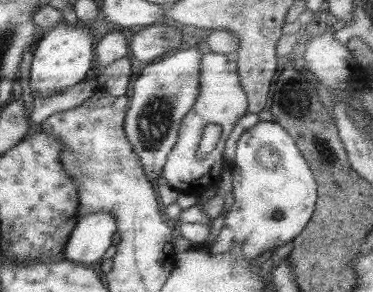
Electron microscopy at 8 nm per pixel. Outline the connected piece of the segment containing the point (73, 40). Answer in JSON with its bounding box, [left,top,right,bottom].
[29,22,94,99]

